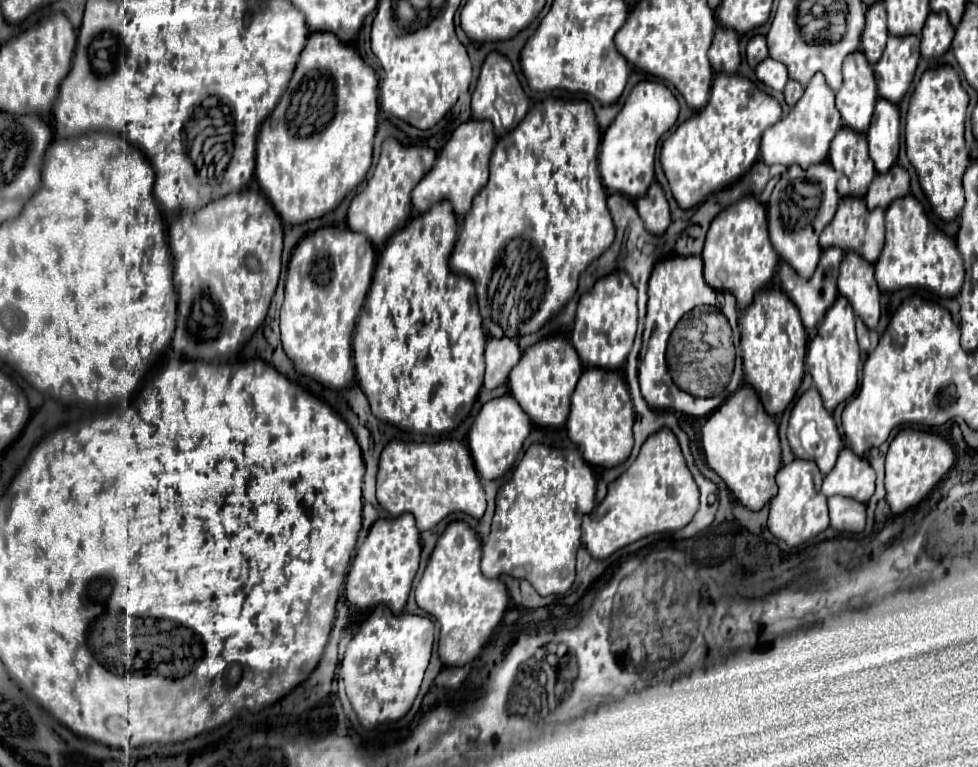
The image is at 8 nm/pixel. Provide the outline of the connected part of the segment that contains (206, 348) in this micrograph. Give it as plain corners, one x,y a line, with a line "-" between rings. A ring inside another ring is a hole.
243,190
239,194
227,194
223,198
217,198
213,202
209,202
207,206
195,210
195,212
181,212
173,224
169,226
169,248
173,254
173,262
175,262
175,288
179,294
179,304
177,304
177,330
175,330
175,338
173,338
173,350
181,352
187,358
193,360
215,360
223,354
229,354
233,350
237,350
243,342
247,342
253,332
263,324
265,316
267,316
267,308
271,304
271,298
275,294
277,282
279,282
279,274
281,274
281,250
283,250
283,224
281,218
277,216
277,212
273,210
271,202
267,200
265,194
257,192
257,190

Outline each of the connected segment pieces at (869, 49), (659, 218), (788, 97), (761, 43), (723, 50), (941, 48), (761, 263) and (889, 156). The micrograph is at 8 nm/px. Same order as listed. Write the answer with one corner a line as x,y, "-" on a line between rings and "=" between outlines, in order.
875,2
867,8
867,24
865,32
861,36
861,52
869,60
869,64
875,64
885,48
887,42
887,14
883,2
=
653,182
649,186
647,194
643,198
635,200
635,206
637,206
641,220
645,222
645,228
651,234
663,234
667,230
667,226
671,224
669,202
667,202
665,192
659,186
659,182
=
789,80
787,86
785,86
785,90
783,90
783,94
785,94
785,102
789,106
795,106
797,100
803,96
803,86
799,82
795,82
795,80
=
757,34
757,36
753,36
751,40
749,40
749,44
747,44
747,62
749,62
749,66
751,68
755,68
761,60
765,60
769,56
769,50
767,50
767,40
765,40
765,36
761,36
761,34
=
717,26
713,36
713,46
709,50
709,60
715,72
735,74
741,62
739,56
739,36
735,30
723,30
723,26
=
931,12
927,16
927,22
925,22
923,32
921,32
923,58
937,58
937,56
945,54
951,46
953,34
955,34
955,30
953,30
947,14
=
747,194
735,204
721,210
709,226
701,256
705,264
705,282
715,290
733,292
741,310
749,306
753,302
755,292
761,290
773,278
775,266
779,262
777,252
769,242
765,206
753,194
=
885,98
877,100
871,126
867,130
869,154
877,172
887,172
899,154
899,108

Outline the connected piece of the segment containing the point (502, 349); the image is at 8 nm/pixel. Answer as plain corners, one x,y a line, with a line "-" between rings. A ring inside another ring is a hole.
489,338
485,348
485,388
497,388
507,382
509,372
519,362
521,350
517,338

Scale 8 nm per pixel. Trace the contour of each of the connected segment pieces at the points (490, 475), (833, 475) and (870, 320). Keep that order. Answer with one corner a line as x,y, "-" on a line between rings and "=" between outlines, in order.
511,394
493,398
487,404
483,404
469,430
469,450
475,468
483,480
497,480
511,470
525,438
529,436
529,430
531,430
531,420
527,418
527,414
523,414
521,406
515,402
515,398
511,398
=
843,448
835,468
825,476
821,490
827,498
839,494
867,502
875,492
875,470
867,460
=
847,252
839,272
839,294
845,296
855,314
867,328
877,328
879,322
879,286
873,278
873,264
855,252

